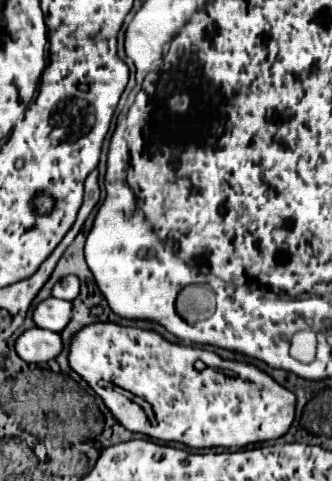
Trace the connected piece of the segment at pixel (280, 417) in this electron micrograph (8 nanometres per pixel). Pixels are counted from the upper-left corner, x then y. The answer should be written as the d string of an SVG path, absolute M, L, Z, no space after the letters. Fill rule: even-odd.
M114 322L84 326L70 340L68 364L84 382L88 382L88 386L102 398L114 420L126 430L140 432L162 442L180 442L196 450L216 447L239 450L251 444L265 444L268 440L284 436L296 414L296 396L256 366L224 360L204 348L172 344L158 332L136 326L120 326ZM196 360L208 364L208 370L194 370ZM210 368L232 370L234 376L224 376ZM200 380L204 380L204 388L198 386ZM98 382L106 382L112 388L100 388ZM120 390L144 398L152 406L158 424L150 426L146 416L136 410L138 406L134 406L134 402L130 402Z

